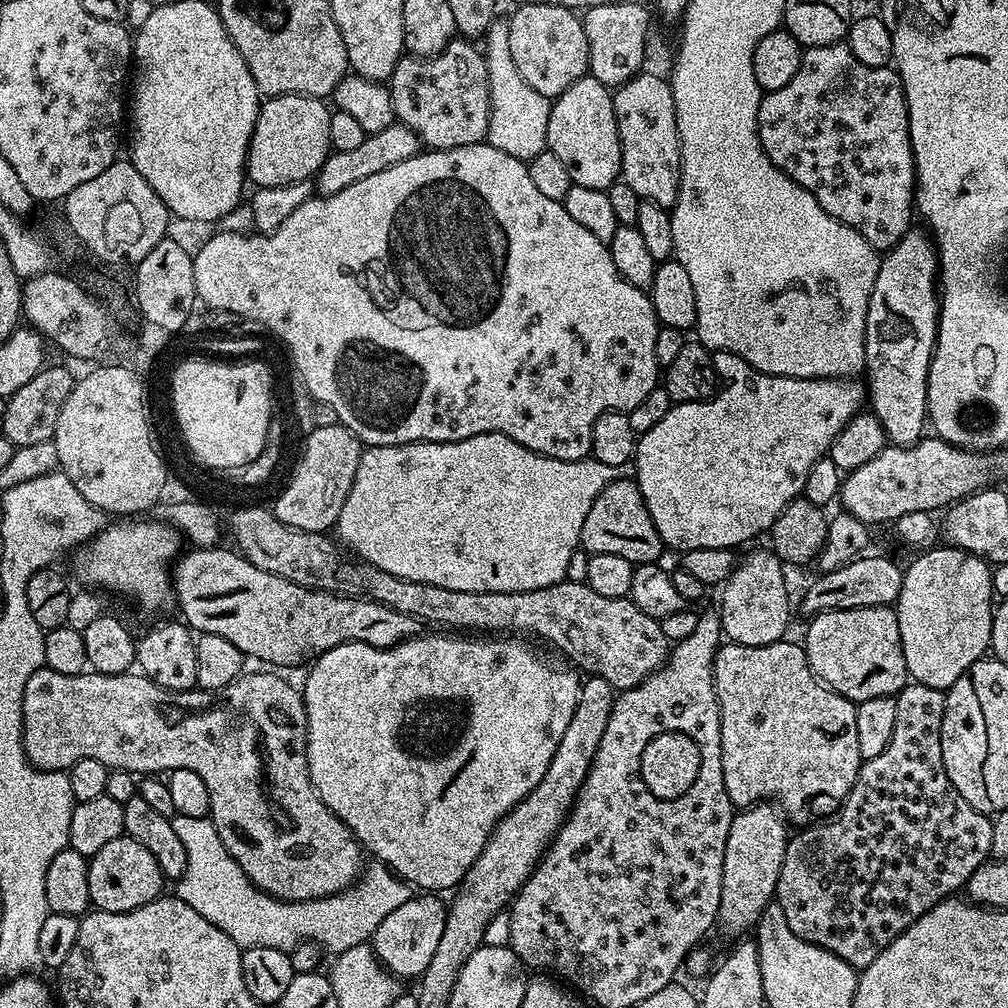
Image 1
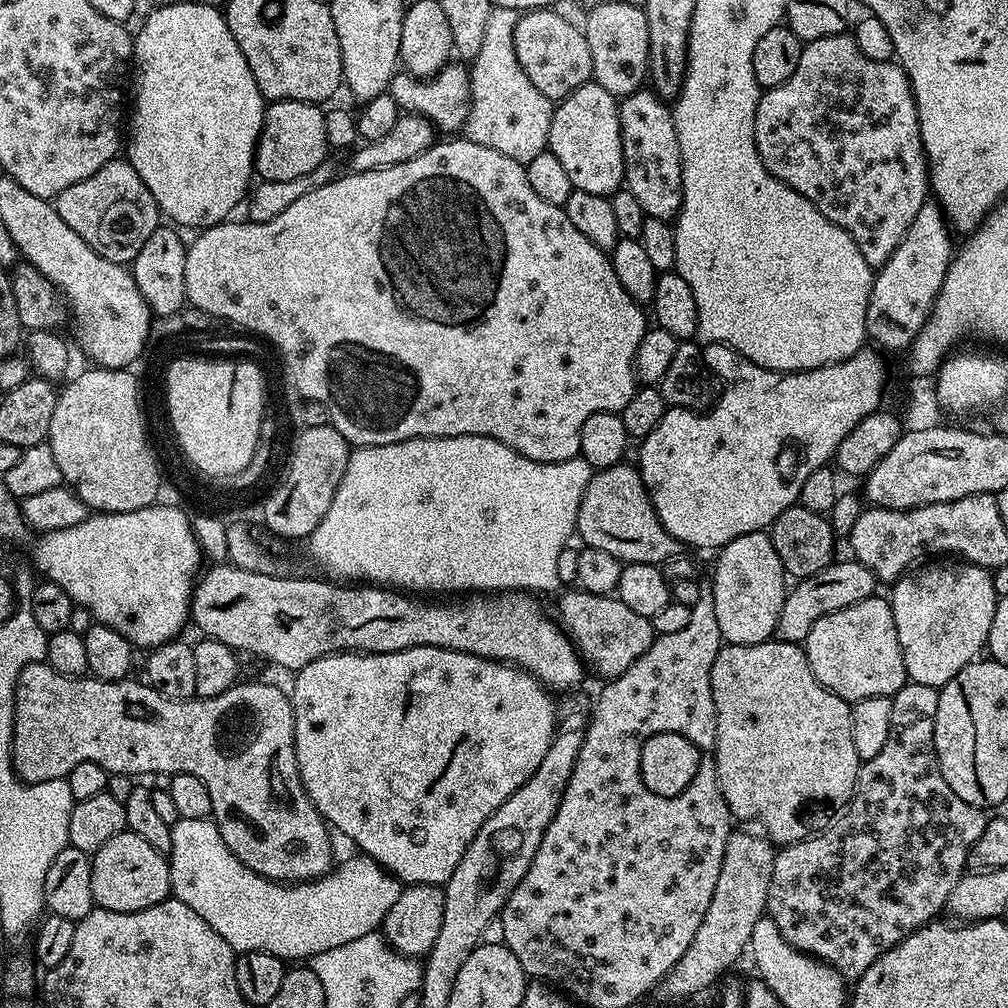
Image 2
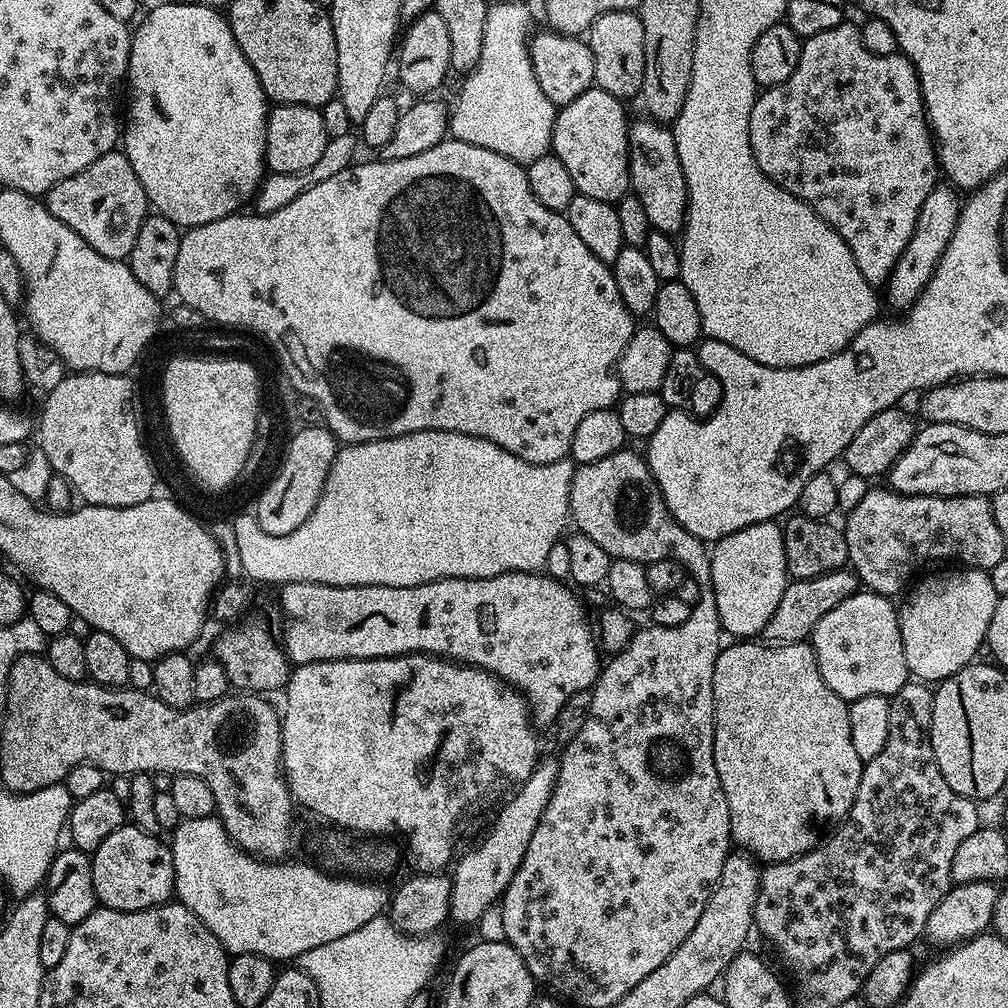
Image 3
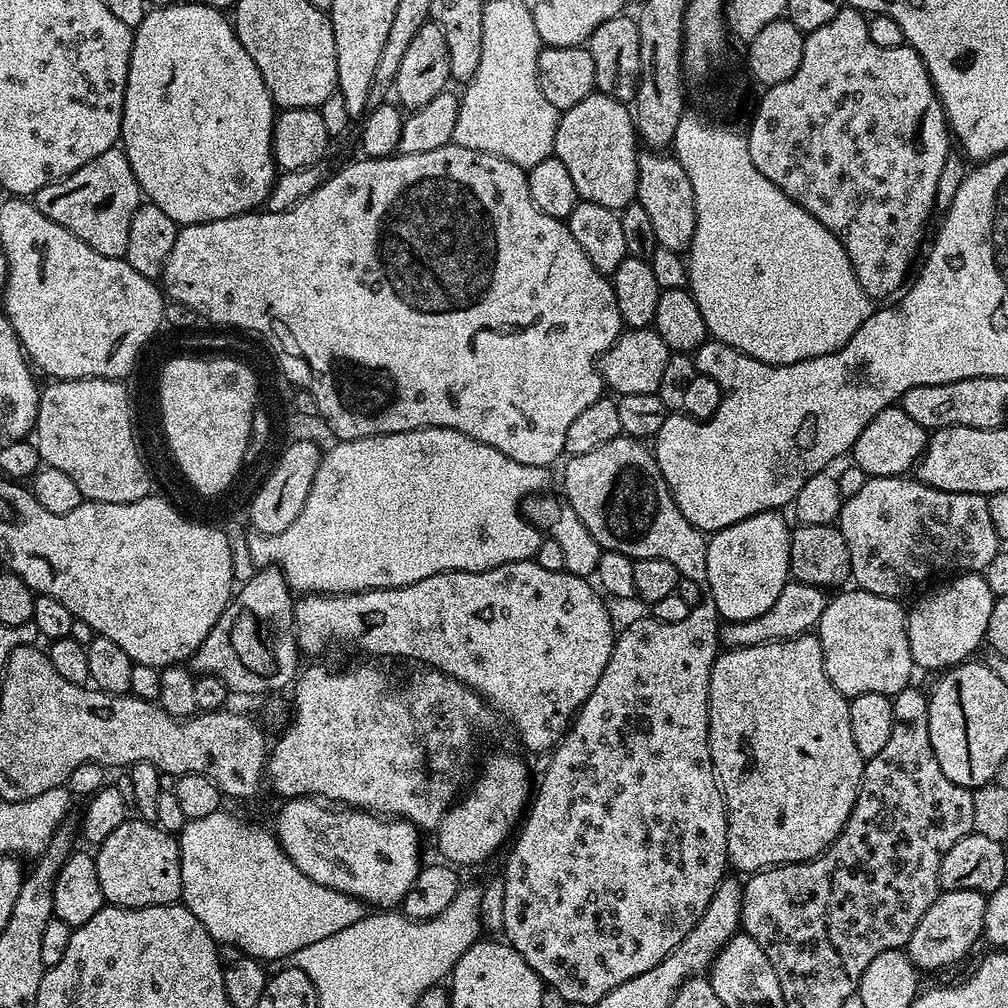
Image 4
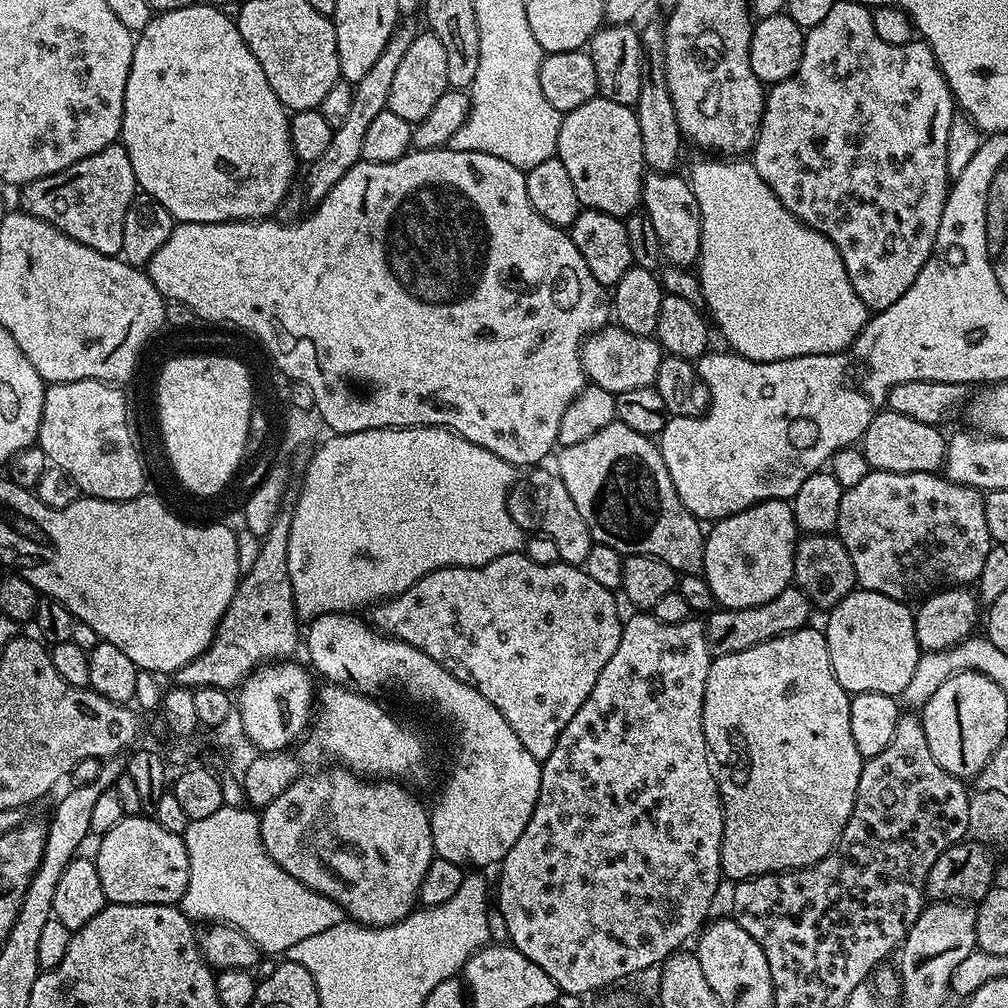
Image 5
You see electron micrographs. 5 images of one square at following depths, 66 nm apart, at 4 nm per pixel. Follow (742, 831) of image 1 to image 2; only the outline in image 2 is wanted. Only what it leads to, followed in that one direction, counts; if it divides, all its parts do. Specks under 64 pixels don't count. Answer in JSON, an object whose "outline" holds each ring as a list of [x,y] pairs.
{"outline":[[[740,830],[729,836],[722,870],[718,874],[718,883],[714,885],[714,898],[710,898],[710,910],[706,910],[706,918],[702,918],[702,926],[698,926],[698,934],[694,934],[694,942],[690,942],[686,954],[682,954],[679,962],[660,981],[658,993],[662,999],[688,1000],[706,991],[725,975],[723,972],[740,955],[745,955],[754,926],[766,916],[770,878],[774,874],[777,854],[772,841],[760,836],[751,836]]]}

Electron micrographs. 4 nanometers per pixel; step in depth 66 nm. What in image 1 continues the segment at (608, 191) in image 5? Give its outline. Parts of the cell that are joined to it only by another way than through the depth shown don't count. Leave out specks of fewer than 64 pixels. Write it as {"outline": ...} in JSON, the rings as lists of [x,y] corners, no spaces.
{"outline":[[[592,75],[582,77],[552,101],[547,151],[558,154],[573,184],[608,189],[620,176],[620,139],[612,92]]]}

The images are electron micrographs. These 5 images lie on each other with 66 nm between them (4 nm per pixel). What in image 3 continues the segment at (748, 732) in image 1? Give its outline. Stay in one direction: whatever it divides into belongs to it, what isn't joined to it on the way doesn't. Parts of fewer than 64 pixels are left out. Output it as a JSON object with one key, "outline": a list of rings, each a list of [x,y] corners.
{"outline":[[[732,642],[732,645],[730,645],[730,646],[729,646],[729,648],[728,648],[728,645],[727,645],[727,646],[724,646],[724,647],[721,647],[721,650],[720,650],[720,653],[719,653],[719,654],[718,654],[718,658],[717,658],[717,659],[716,659],[716,661],[715,661],[715,662],[714,662],[714,706],[715,706],[715,707],[716,707],[716,729],[715,729],[715,730],[714,730],[714,766],[715,766],[715,767],[716,767],[716,769],[717,769],[717,770],[718,770],[718,778],[719,778],[719,779],[720,779],[720,788],[721,788],[721,789],[722,789],[722,791],[723,791],[723,792],[724,792],[724,793],[725,793],[725,794],[726,794],[726,802],[727,802],[727,803],[728,803],[728,809],[729,809],[729,810],[730,810],[730,830],[731,830],[731,831],[732,831],[732,844],[733,844],[733,845],[735,845],[735,847],[736,847],[736,848],[737,848],[737,849],[740,849],[740,850],[743,850],[743,851],[744,851],[744,852],[745,852],[745,853],[748,853],[748,854],[751,854],[751,855],[752,855],[752,856],[753,856],[753,857],[755,857],[755,859],[756,859],[756,860],[757,860],[757,861],[760,861],[760,862],[775,862],[775,861],[778,861],[778,860],[792,860],[792,859],[794,859],[794,857],[796,857],[796,856],[801,856],[801,855],[802,855],[802,854],[806,854],[806,853],[807,853],[807,852],[809,852],[809,850],[810,850],[810,849],[811,849],[811,848],[815,848],[815,847],[816,847],[816,845],[817,845],[817,844],[819,844],[819,843],[821,843],[821,840],[822,840],[822,835],[821,835],[821,836],[820,836],[820,831],[822,831],[822,830],[823,830],[823,828],[824,828],[824,827],[826,827],[826,826],[827,826],[827,824],[832,824],[832,823],[833,823],[833,824],[832,824],[832,825],[835,825],[835,824],[836,824],[836,823],[837,823],[837,822],[840,822],[840,821],[843,821],[843,819],[844,819],[844,817],[845,817],[845,816],[847,816],[847,814],[848,814],[848,811],[850,811],[850,809],[852,809],[852,803],[854,803],[854,801],[856,801],[856,795],[857,795],[857,794],[858,794],[858,786],[859,786],[859,785],[860,785],[860,775],[861,775],[861,774],[862,774],[862,770],[863,770],[863,769],[864,769],[864,765],[865,765],[865,761],[862,761],[862,760],[860,760],[860,759],[859,759],[859,758],[858,758],[858,753],[857,753],[857,752],[855,752],[855,751],[854,751],[854,742],[850,742],[850,718],[849,718],[849,717],[848,717],[848,704],[847,704],[847,703],[846,703],[846,701],[844,701],[844,699],[843,699],[843,698],[842,698],[842,697],[841,697],[841,696],[839,696],[839,695],[838,695],[838,694],[834,694],[834,690],[830,690],[830,686],[826,686],[826,682],[825,682],[825,681],[824,681],[824,679],[823,679],[823,678],[822,678],[822,674],[821,674],[821,673],[820,673],[820,671],[819,671],[819,670],[818,670],[818,662],[817,662],[817,661],[816,661],[816,655],[815,655],[815,654],[814,654],[814,650],[813,650],[813,649],[812,649],[812,645],[811,645],[811,643],[808,643],[808,642],[801,642],[801,643],[798,643],[798,644],[767,644],[767,643],[764,643],[764,642]]]}

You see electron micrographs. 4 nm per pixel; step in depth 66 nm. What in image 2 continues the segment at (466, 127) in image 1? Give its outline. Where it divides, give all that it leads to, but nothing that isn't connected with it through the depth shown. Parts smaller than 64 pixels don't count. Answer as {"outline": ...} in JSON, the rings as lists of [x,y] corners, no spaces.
{"outline":[[[449,62],[442,71],[423,78],[410,76],[403,70],[397,71],[390,82],[387,95],[394,98],[401,110],[424,116],[433,128],[441,133],[448,132],[444,134],[459,133],[472,115],[472,78],[469,69],[460,62]]]}

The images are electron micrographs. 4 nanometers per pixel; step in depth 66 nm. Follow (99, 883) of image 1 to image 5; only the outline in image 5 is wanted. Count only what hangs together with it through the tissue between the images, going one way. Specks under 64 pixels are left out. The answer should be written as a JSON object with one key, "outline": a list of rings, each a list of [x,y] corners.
{"outline":[[[151,815],[126,816],[118,826],[99,837],[94,859],[98,879],[102,881],[105,901],[109,904],[176,904],[183,901],[190,878],[190,858],[186,854],[186,842],[179,832],[166,830]]]}

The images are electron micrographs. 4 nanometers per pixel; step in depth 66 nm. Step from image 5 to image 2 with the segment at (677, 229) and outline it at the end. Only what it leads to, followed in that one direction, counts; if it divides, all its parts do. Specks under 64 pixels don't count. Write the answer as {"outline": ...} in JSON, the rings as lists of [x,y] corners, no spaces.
{"outline":[[[641,90],[619,101],[624,184],[638,198],[645,216],[675,221],[684,201],[682,162],[672,108],[651,90]]]}

